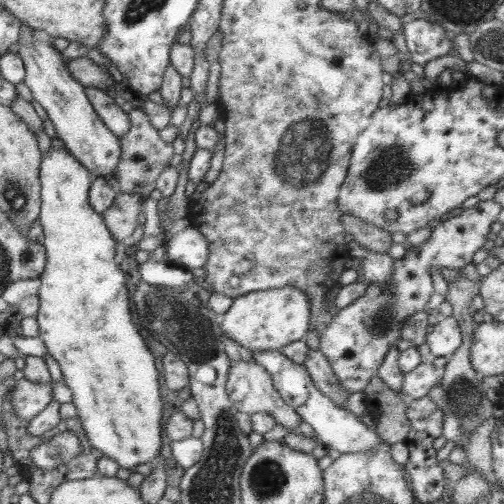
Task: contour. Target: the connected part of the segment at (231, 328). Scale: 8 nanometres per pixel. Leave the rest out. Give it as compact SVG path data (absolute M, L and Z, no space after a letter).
M290 285L278 289L248 292L233 300L232 306L221 316L223 333L251 352L278 350L296 340L305 340L309 333L310 297Z

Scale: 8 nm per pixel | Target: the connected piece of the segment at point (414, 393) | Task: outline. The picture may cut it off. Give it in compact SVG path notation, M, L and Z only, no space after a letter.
M425 359L414 370L405 373L402 390L412 399L422 398L428 391L441 382L441 372L432 364L432 359Z

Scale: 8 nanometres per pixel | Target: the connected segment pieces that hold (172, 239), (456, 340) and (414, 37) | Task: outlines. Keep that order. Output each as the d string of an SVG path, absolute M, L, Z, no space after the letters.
M194 227L184 228L178 234L163 238L166 260L178 267L191 270L203 268L208 260L206 237Z
M452 315L443 316L427 335L426 341L429 344L431 358L452 357L462 342L461 328L456 318Z
M422 18L407 20L403 23L403 34L408 52L410 52L410 59L412 62L416 62L416 64L421 64L422 66L435 58L449 54L448 52L452 48L452 43L446 36L446 30L434 21Z

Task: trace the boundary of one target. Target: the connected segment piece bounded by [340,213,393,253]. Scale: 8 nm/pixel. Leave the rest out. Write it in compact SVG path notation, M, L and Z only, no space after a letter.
M340 214L340 222L344 226L344 232L352 234L353 240L360 246L371 250L372 252L387 253L389 246L392 246L392 237L382 228L366 223L360 218L351 215Z

